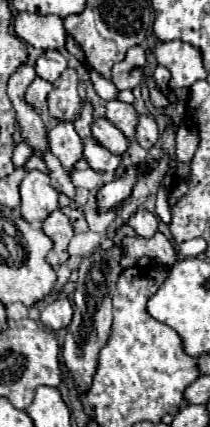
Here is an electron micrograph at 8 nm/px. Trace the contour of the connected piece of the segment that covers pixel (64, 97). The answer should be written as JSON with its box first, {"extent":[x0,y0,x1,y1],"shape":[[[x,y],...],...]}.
{"extent":[47,68,83,122],"shape":[[[67,68],[59,80],[53,82],[53,90],[47,98],[49,104],[49,114],[57,120],[65,120],[65,122],[73,122],[79,118],[79,112],[83,108],[83,102],[79,98],[77,92],[77,84],[79,84],[79,76],[73,68]]]}

